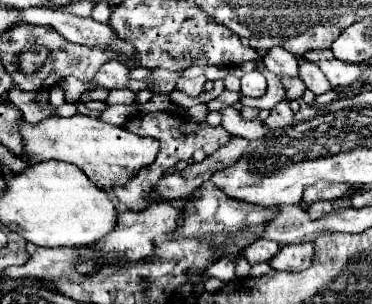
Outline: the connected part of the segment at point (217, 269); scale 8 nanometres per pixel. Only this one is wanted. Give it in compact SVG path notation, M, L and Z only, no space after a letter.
M236 253L236 255L224 255L222 259L218 259L216 263L212 263L212 267L208 267L208 277L216 277L216 279L220 279L220 281L232 281L232 277L234 277L234 267L236 267L236 257L238 257L240 253Z

